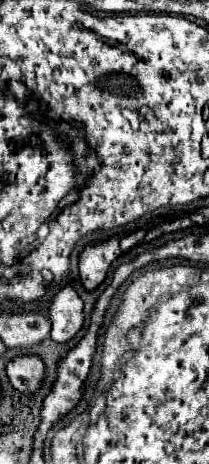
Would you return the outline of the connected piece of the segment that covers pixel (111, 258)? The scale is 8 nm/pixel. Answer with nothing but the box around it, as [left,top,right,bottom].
[79,238,119,292]

